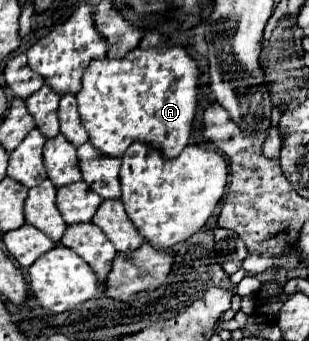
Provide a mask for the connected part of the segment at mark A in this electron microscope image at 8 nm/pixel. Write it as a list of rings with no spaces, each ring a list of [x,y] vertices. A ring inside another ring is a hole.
[[[172,46],[166,50],[150,48],[136,56],[138,58],[134,58],[134,62],[130,62],[128,58],[122,60],[104,58],[88,66],[82,78],[82,90],[76,96],[80,120],[90,136],[90,144],[96,150],[100,150],[100,154],[104,156],[120,158],[132,142],[142,142],[152,148],[156,146],[156,150],[160,150],[164,158],[172,160],[188,146],[190,140],[190,130],[192,130],[192,120],[194,120],[196,100],[198,100],[198,88],[196,88],[198,66],[180,46]]]

